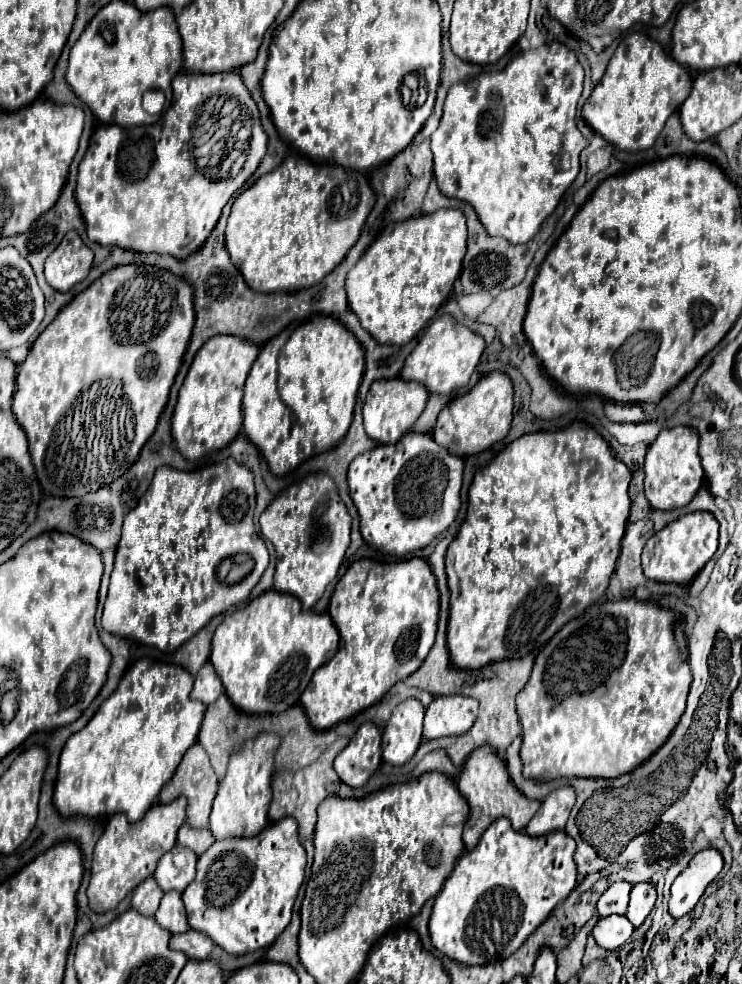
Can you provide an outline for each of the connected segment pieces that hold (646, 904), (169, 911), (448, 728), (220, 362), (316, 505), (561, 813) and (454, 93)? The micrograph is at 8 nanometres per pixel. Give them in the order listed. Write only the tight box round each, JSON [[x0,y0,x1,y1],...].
[[626,883,656,927],[154,891,190,933],[424,695,478,741],[172,335,258,461],[260,475,352,611],[526,787,576,835],[432,43,588,245]]

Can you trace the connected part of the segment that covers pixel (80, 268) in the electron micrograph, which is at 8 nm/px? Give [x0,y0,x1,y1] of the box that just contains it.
[44,231,94,291]

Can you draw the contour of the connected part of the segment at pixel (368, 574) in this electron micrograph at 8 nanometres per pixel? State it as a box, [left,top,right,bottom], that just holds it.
[300,557,440,731]

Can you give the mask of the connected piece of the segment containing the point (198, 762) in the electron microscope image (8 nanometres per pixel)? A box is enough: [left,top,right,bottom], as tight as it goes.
[158,743,218,829]

